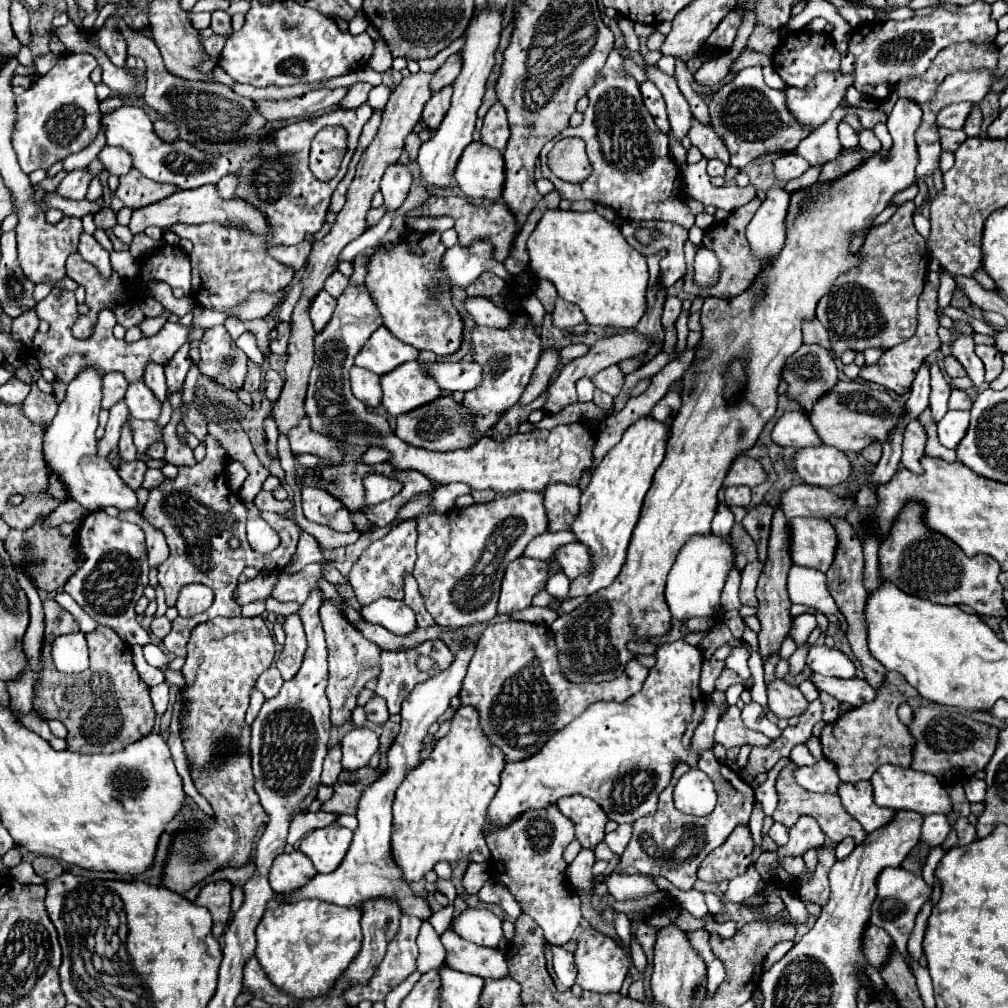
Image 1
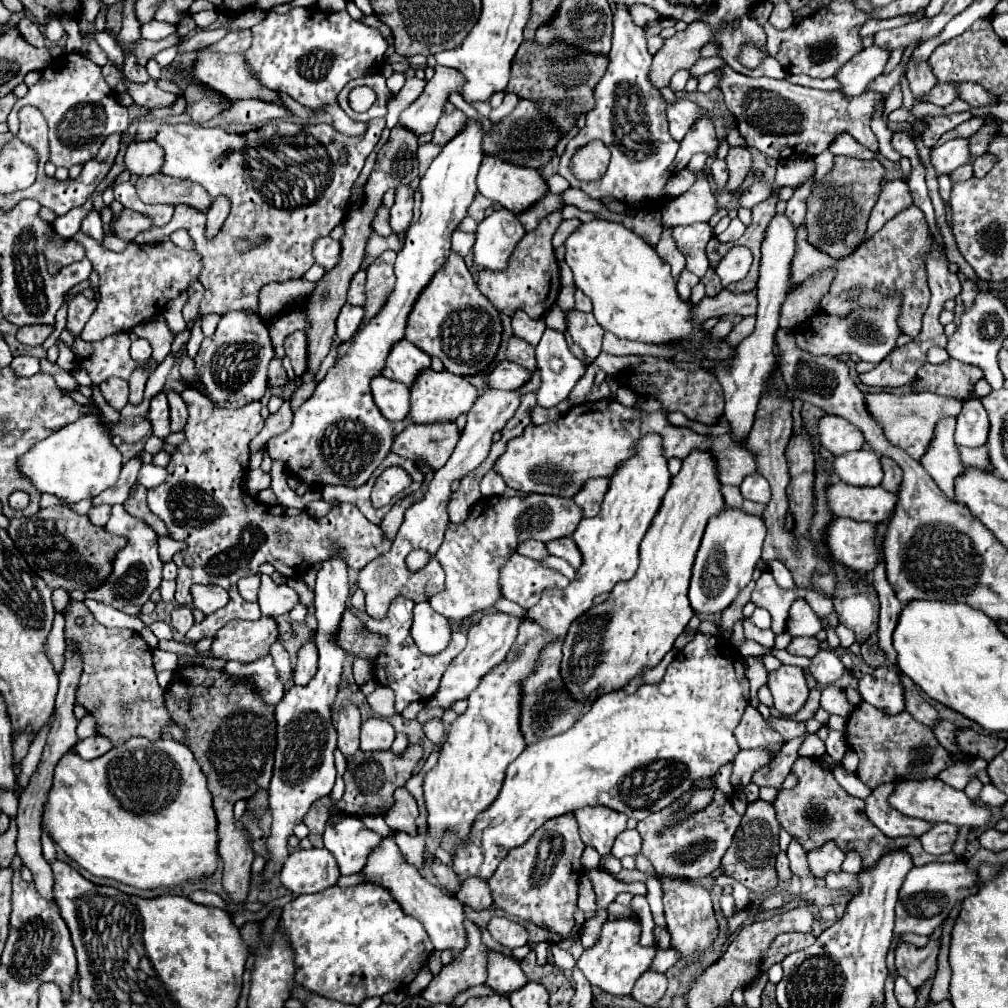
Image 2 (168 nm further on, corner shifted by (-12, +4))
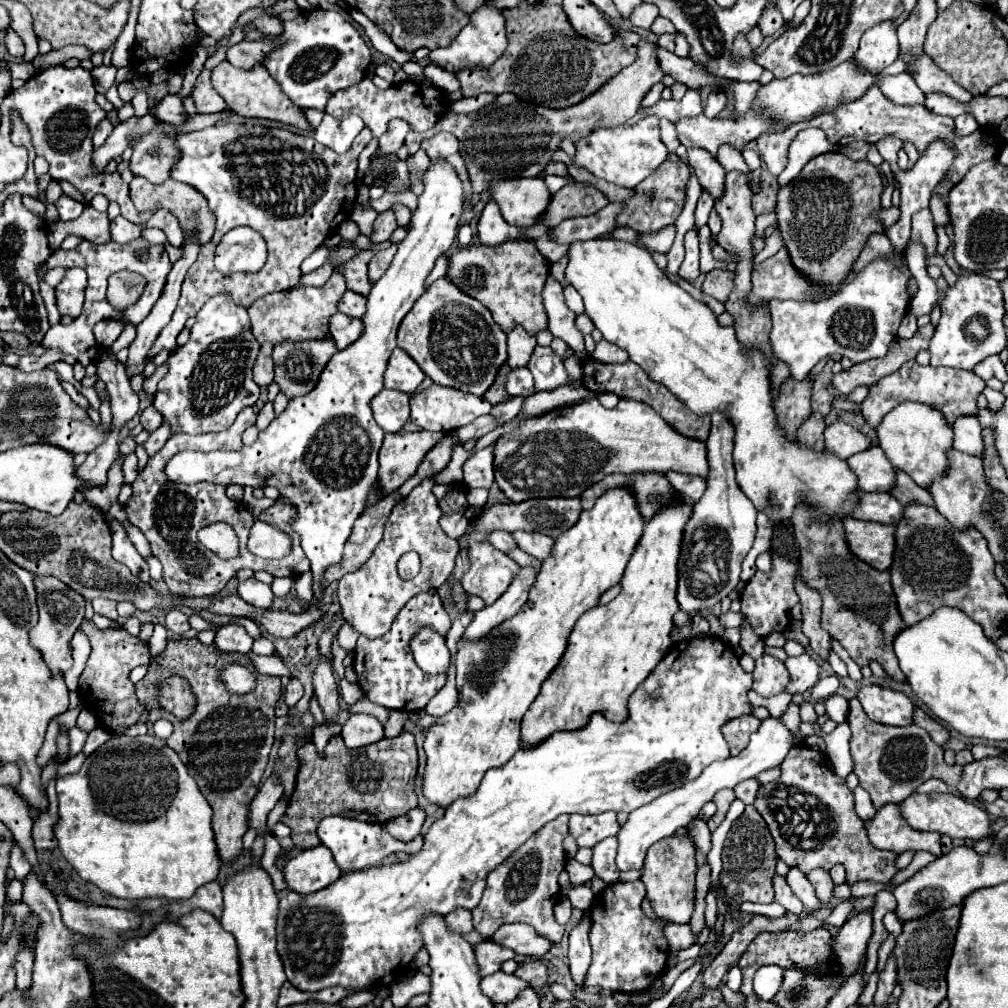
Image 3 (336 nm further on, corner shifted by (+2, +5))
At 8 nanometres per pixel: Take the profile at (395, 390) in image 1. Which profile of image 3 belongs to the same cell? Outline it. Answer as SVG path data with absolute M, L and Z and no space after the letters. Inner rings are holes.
M432 385L426 391L412 395L410 399L410 419L428 431L438 431L438 433L452 433L468 423L472 423L476 417L480 415L488 415L492 405L484 399L484 397L476 397L476 395L466 395L462 391L456 391L452 387L440 387L440 385Z

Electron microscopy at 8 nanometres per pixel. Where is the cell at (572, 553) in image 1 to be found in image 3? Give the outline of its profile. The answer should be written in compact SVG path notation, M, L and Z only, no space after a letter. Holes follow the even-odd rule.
M518 531L518 533L514 533L512 537L514 537L516 545L518 545L524 553L536 557L538 561L546 561L546 559L550 557L550 553L552 553L552 547L554 547L554 539L552 539L552 537L546 537L546 535L542 535L542 533Z

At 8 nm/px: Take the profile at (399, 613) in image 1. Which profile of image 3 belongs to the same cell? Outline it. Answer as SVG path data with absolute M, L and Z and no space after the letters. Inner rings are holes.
M424 627L414 635L412 653L416 665L428 675L446 673L450 667L450 651L446 647L446 639L430 627Z

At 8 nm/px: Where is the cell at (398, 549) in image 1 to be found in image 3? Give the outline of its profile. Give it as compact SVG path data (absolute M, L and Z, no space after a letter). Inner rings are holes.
M434 477L424 479L418 487L410 491L406 499L396 503L396 507L392 509L386 521L384 539L374 549L372 557L356 573L348 573L338 581L338 599L342 607L342 617L346 619L348 625L352 625L354 631L358 631L368 639L376 639L388 633L392 621L396 619L396 613L414 595L428 589L438 589L454 569L454 561L460 551L460 545L458 541L450 539L438 523L442 511L438 507L438 499L432 495L432 487L434 487L432 479ZM408 551L416 551L422 563L420 573L412 581L402 579L396 569L398 559Z

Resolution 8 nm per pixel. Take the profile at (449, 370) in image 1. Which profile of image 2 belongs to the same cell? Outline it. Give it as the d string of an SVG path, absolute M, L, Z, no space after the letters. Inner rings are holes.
M500 362L494 370L486 372L488 386L498 390L518 390L530 380L530 372L526 372L522 366L514 362Z

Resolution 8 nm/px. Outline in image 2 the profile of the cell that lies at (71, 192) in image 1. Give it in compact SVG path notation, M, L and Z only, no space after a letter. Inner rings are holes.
M120 132L110 134L110 136L106 138L106 142L102 144L102 148L98 150L98 156L96 156L94 160L100 160L100 162L106 162L106 164L112 166L118 150L120 150Z

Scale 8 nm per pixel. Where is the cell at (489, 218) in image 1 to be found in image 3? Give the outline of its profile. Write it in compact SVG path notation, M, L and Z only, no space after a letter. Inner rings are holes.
M566 185L558 193L552 195L550 207L542 221L546 227L556 227L558 223L572 219L572 217L582 217L582 215L594 215L600 209L608 205L608 199L592 185Z

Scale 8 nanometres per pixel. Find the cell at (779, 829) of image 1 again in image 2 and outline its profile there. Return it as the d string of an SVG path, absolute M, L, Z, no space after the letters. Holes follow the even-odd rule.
M792 838L786 854L788 854L788 860L790 860L790 870L802 878L802 892L810 892L810 890L814 888L812 872L810 872L808 862L806 862L806 852L804 852L804 848L798 844L796 838Z

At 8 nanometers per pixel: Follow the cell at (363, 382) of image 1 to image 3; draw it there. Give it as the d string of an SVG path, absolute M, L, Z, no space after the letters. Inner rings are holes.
M382 389L382 393L378 393L372 399L374 419L384 433L402 431L404 423L410 419L408 401L410 401L408 393L396 393L392 389Z

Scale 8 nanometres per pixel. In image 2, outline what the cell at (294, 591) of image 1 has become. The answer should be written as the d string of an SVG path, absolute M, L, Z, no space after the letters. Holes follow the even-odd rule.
M262 574L258 604L264 616L278 618L282 614L288 614L298 604L298 594L288 584L274 584L270 576Z

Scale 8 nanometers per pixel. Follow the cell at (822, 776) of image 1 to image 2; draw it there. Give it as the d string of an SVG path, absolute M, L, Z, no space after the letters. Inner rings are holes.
M848 750L848 752L844 754L844 758L840 760L840 766L842 766L846 772L854 774L856 768L858 768L858 756L856 756L856 752L854 752L854 750Z

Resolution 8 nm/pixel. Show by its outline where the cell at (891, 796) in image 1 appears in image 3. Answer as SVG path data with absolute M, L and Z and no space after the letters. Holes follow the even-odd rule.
M912 793L908 799L904 799L904 803L900 803L900 809L902 809L902 815L908 821L908 825L912 829L918 829L918 831L936 831L936 833L948 835L952 839L972 839L972 841L992 837L988 813L980 805L968 803L968 799L962 799L960 795L952 795L952 793L920 795L920 793Z

